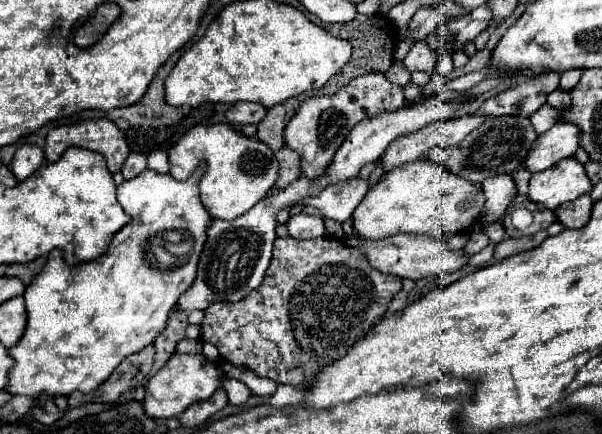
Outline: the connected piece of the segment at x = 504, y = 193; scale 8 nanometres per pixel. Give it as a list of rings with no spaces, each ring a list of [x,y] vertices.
[[[494,175],[492,179],[486,179],[482,183],[482,191],[486,197],[486,203],[482,209],[484,224],[498,221],[508,209],[508,205],[514,201],[514,197],[518,195],[512,175]]]

